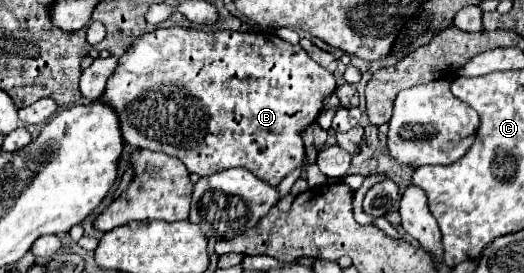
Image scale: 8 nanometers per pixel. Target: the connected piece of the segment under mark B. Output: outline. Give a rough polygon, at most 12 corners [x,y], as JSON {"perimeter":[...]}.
{"perimeter":[[156,28],[100,102],[124,142],[278,186],[336,88],[266,32]]}

